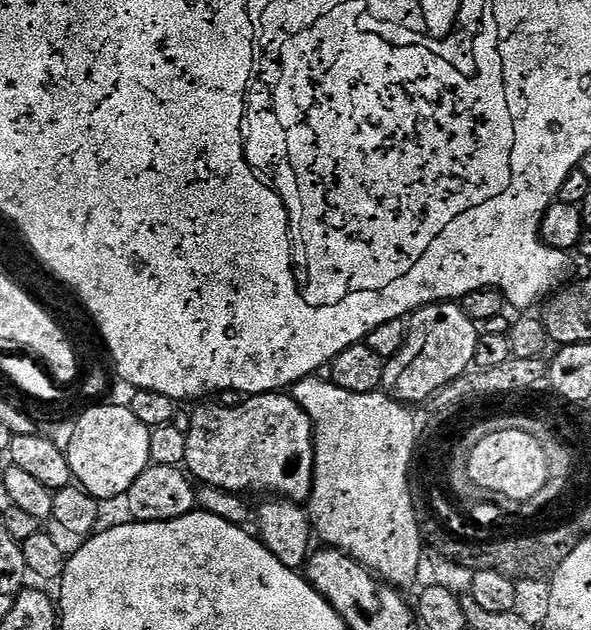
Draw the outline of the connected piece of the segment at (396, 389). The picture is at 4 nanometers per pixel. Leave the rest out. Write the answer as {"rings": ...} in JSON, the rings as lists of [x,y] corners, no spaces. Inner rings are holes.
{"rings":[[[459,302],[431,303],[410,316],[406,345],[384,369],[384,387],[397,403],[413,405],[435,400],[444,387],[467,374],[475,361],[482,331]]]}

